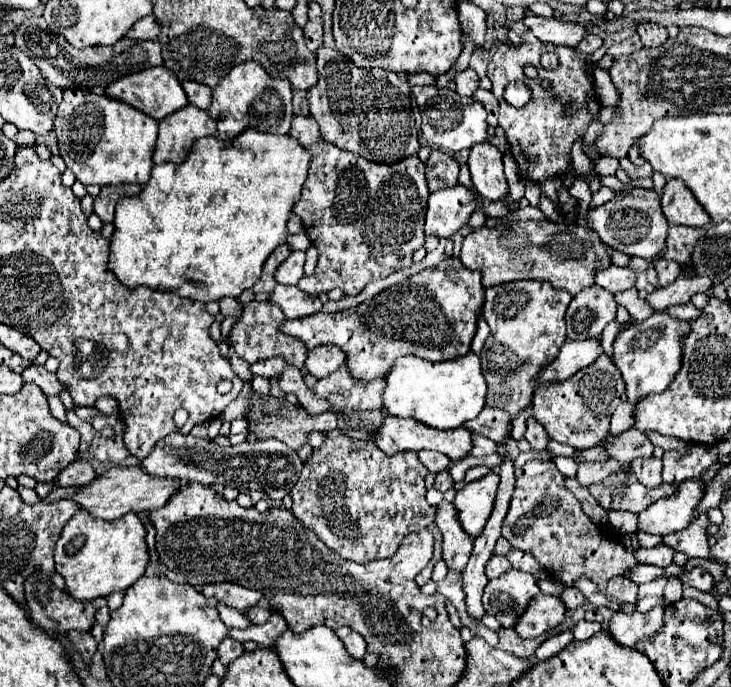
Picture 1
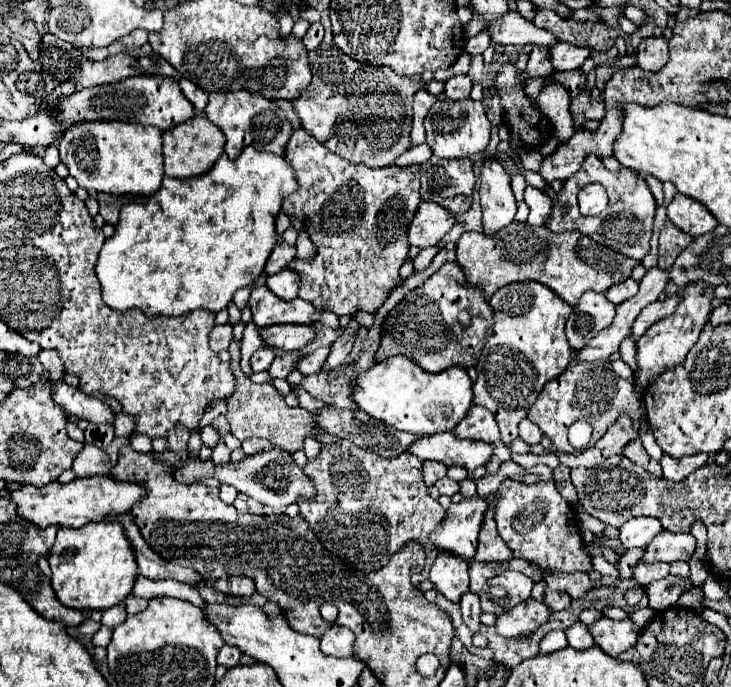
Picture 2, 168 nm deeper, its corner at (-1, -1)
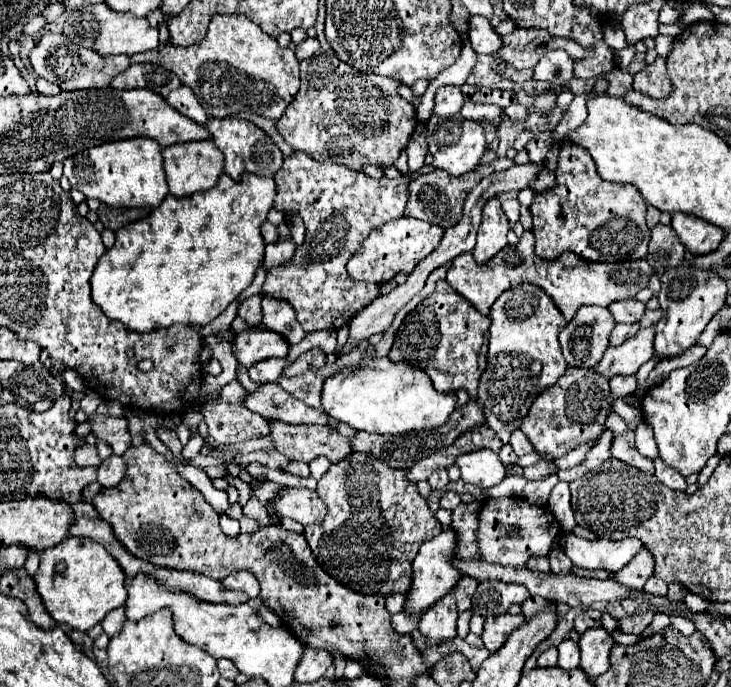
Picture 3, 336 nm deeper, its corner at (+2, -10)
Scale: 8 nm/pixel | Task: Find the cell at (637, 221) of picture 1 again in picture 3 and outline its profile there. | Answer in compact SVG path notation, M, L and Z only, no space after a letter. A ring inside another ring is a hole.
M565 143L559 153L557 165L557 187L545 193L537 193L531 209L533 215L533 235L535 235L535 253L545 259L557 257L561 251L573 251L589 261L637 261L645 259L649 243L649 227L645 223L645 199L637 187L629 183L611 183L603 181L597 175L597 167L581 145Z

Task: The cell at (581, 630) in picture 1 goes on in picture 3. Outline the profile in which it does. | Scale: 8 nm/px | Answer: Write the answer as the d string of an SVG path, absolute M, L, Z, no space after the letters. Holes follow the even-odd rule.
M565 639L563 643L559 643L559 661L557 665L563 667L563 669L575 669L579 667L579 645L573 641L573 639Z

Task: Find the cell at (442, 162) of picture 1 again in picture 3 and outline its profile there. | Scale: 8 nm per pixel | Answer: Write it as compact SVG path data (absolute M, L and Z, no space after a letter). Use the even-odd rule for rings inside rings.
M433 169L431 173L425 173L425 175L411 181L411 185L409 185L411 195L409 195L405 215L415 217L415 219L423 219L423 221L439 225L443 229L449 229L449 227L453 227L453 225L457 225L461 221L465 199L469 195L469 191L479 181L481 181L481 173L477 169L469 171L469 173L461 175L461 177L453 177L453 175L449 175L447 171L441 171L441 169Z

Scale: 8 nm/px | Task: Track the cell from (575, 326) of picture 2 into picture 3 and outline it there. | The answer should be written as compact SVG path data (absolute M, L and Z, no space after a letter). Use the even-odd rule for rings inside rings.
M583 305L575 317L567 323L567 327L559 333L559 343L561 343L561 351L563 357L567 361L569 367L595 367L605 349L609 347L609 333L615 325L615 319L609 315L609 311L605 307L597 307L597 305Z

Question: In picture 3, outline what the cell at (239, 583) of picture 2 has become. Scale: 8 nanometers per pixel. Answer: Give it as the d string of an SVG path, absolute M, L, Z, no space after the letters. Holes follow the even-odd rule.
M237 571L237 575L229 575L223 581L225 589L235 589L235 591L243 591L249 597L257 597L259 595L259 583L257 579L253 579L253 575L249 575L249 571Z

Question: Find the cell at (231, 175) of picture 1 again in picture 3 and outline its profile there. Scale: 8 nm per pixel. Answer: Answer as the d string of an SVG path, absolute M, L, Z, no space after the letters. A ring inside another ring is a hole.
M223 173L217 185L209 191L193 193L181 199L167 195L149 217L127 223L115 233L115 245L105 251L91 277L93 301L109 319L121 321L139 333L163 329L173 323L211 323L245 287L251 285L255 271L261 267L265 251L261 225L267 221L275 195L275 181L253 173L243 173L241 181L233 181Z

